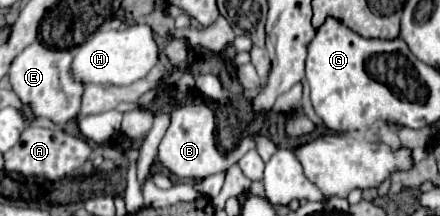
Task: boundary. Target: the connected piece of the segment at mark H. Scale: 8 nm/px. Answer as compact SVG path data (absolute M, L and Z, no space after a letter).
M132 24L122 30L96 30L74 50L72 74L80 82L126 86L144 78L158 64L158 44L148 24Z

